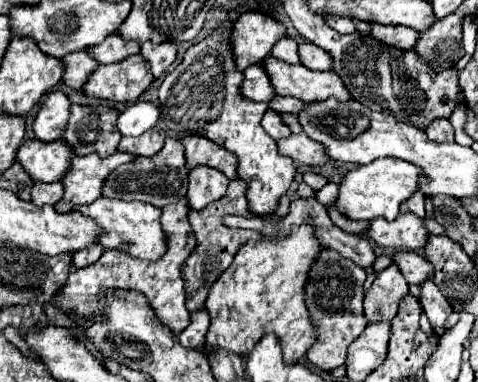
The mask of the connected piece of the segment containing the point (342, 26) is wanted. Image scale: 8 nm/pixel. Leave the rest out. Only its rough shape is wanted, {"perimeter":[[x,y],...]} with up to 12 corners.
{"perimeter":[[330,16],[330,24],[336,32],[354,34],[352,20]]}

